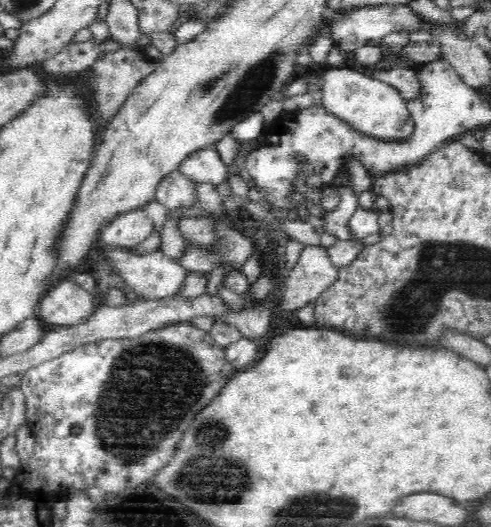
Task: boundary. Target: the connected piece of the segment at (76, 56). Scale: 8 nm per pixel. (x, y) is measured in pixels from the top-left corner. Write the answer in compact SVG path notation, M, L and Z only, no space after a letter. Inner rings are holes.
M111 39L98 43L91 40L80 43L68 43L56 55L43 61L42 70L48 74L81 73L94 63L102 53L113 53L120 49Z

